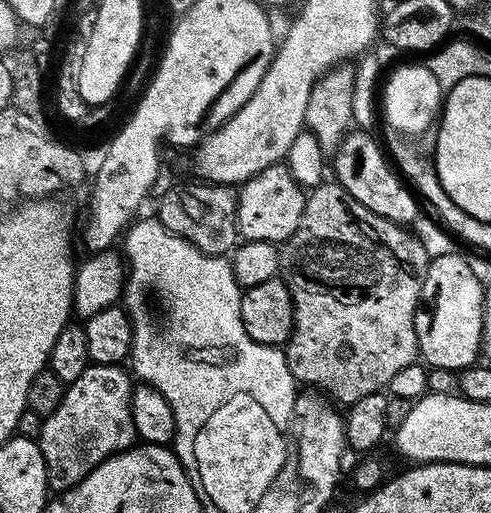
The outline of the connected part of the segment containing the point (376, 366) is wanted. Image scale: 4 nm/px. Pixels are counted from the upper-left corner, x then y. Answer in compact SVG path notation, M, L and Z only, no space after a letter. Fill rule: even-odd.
M322 182L306 193L301 222L297 222L297 230L293 230L291 237L281 245L278 275L287 283L295 311L295 326L291 329L291 336L285 345L287 365L293 378L300 385L316 384L315 388L330 397L332 401L340 400L343 406L350 406L353 402L357 402L357 398L365 398L365 394L383 392L390 385L393 374L398 374L401 370L405 370L405 366L416 363L420 359L419 343L415 333L415 311L419 309L419 299L427 277L429 250L414 231L373 214L373 210L361 206L361 202L357 202L357 198L353 198L353 194L346 192L339 183L330 183Z

